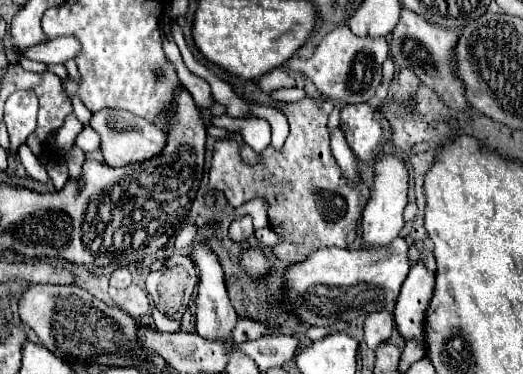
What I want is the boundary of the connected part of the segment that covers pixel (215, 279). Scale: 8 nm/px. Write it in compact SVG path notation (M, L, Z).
M195 245L191 249L191 261L199 269L199 289L197 289L197 333L211 341L229 341L231 333L237 323L237 313L227 297L225 283L223 283L223 269L219 259L213 255L211 249Z

